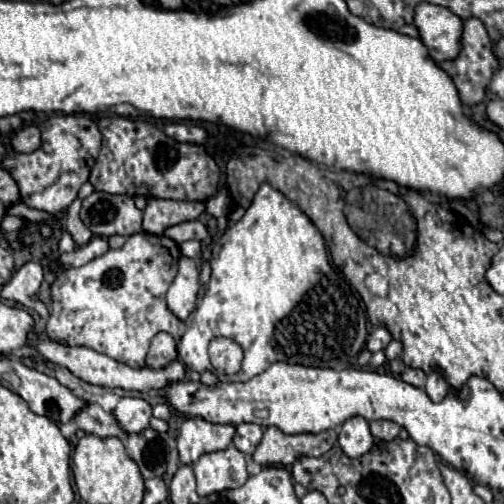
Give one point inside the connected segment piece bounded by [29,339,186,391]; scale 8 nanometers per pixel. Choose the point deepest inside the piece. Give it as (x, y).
(96, 369)

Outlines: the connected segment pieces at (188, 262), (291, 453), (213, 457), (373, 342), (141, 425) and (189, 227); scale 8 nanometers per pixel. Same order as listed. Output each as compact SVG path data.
M189 257L179 259L179 273L167 291L167 307L171 313L187 321L187 317L195 311L199 293L199 269L197 263Z
M267 427L253 461L259 465L291 465L299 455L323 455L337 443L335 431L287 435L279 427Z
M233 445L223 451L201 455L193 463L193 473L197 477L197 493L201 497L241 487L249 477L245 455Z
M377 327L367 339L367 349L373 351L373 353L381 351L381 349L385 349L389 345L389 341L391 341L391 333L385 327Z
M123 397L115 407L115 417L121 423L123 431L135 433L149 427L151 405L141 397Z
M193 219L193 221L179 223L179 225L168 228L164 235L175 241L175 243L179 243L179 245L189 241L189 239L203 241L207 237L207 227L199 219Z

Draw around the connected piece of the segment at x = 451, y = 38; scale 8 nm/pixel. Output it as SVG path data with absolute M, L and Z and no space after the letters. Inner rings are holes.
M419 3L419 7L415 7L415 25L429 55L437 63L457 59L463 35L463 19L459 15L447 7Z

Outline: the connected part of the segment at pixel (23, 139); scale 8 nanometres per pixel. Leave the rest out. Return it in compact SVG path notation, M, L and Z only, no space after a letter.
M35 125L23 127L19 133L15 133L11 143L17 153L33 153L35 149L41 147L41 131Z

